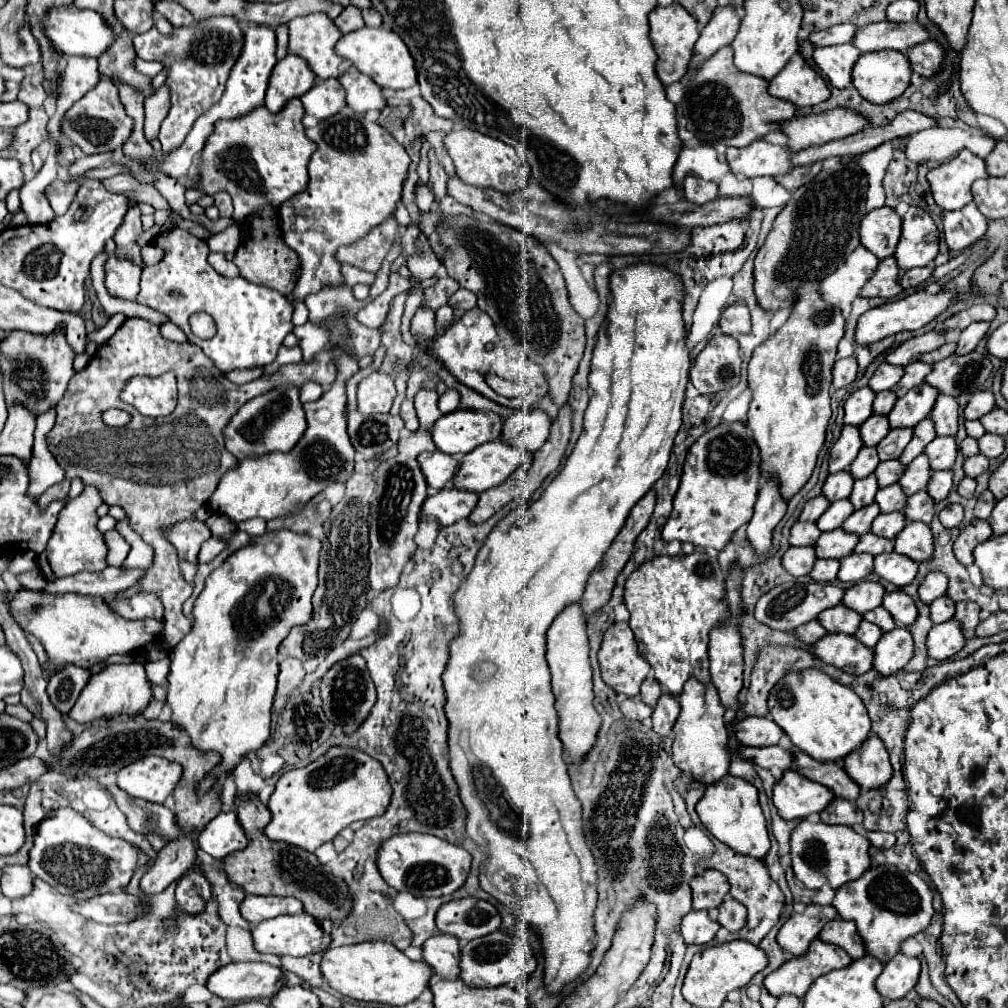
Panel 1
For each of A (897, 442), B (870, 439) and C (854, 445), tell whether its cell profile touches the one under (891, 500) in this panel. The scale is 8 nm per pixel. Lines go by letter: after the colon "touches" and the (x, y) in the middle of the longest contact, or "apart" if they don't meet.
A: apart
B: apart
C: apart

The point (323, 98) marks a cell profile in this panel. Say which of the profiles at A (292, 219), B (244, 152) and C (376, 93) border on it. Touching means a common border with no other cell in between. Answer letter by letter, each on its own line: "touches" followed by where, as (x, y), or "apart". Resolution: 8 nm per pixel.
A: touches (333, 115)
B: touches (303, 105)
C: touches (343, 90)

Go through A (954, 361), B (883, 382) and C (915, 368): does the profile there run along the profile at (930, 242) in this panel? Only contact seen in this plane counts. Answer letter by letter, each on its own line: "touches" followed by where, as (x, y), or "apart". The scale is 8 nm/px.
A: apart
B: apart
C: apart

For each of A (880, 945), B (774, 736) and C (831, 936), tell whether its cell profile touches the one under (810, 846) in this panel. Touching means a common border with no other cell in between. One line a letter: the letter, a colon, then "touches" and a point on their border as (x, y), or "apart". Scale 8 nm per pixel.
A: touches (853, 880)
B: apart
C: apart

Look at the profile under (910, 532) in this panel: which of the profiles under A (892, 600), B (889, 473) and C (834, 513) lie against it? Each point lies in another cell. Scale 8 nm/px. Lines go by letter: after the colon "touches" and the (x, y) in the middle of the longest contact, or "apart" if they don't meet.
A: apart
B: apart
C: apart

